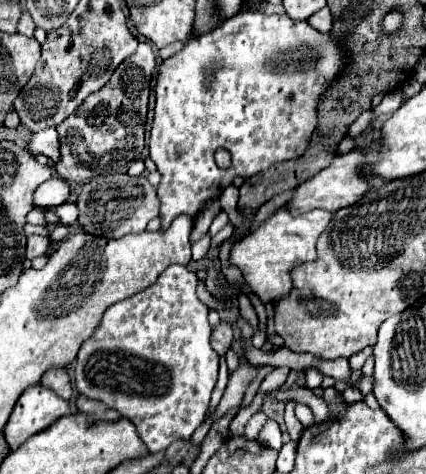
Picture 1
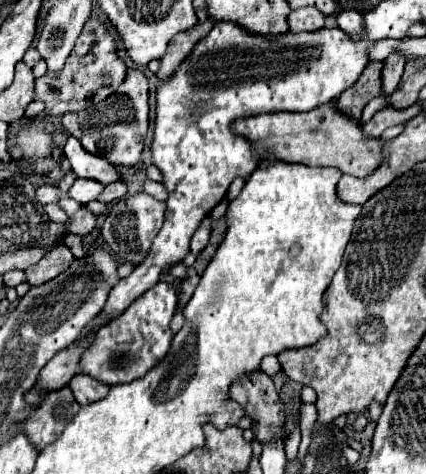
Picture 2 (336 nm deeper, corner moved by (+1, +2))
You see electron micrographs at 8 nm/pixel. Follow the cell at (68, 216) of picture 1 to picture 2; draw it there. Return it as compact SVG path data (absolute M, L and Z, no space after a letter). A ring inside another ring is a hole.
M117 181L117 183L109 183L109 185L105 185L105 191L97 197L97 201L101 201L101 203L109 203L109 201L113 201L113 199L121 199L121 197L125 197L125 193L127 193L127 187L125 187L121 181Z

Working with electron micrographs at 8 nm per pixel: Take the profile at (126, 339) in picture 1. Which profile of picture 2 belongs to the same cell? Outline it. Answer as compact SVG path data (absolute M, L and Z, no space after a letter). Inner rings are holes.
M159 281L153 285L147 293L143 293L139 299L127 307L123 315L101 327L93 339L93 343L85 349L81 355L79 367L81 373L91 375L93 379L105 383L105 385L117 385L117 383L131 383L143 373L151 371L159 361L165 359L165 355L171 349L173 331L169 327L173 313L177 309L177 289L175 283Z

